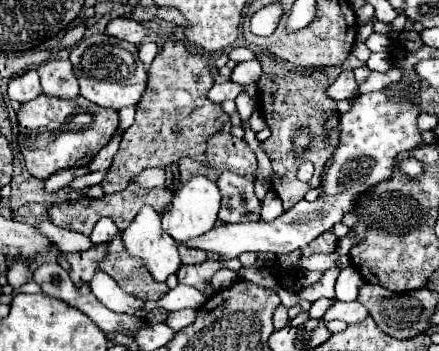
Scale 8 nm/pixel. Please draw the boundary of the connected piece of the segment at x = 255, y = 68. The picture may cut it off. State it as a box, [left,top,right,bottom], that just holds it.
[232,59,262,87]

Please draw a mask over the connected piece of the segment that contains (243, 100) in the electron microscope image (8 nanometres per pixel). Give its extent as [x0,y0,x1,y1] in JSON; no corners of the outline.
[236,93,255,121]

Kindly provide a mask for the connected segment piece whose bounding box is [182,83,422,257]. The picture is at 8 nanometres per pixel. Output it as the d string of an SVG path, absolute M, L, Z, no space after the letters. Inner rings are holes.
M410 83L408 91L404 93L392 93L390 87L384 87L378 93L358 95L352 101L350 111L340 115L340 141L330 165L324 169L322 195L316 201L308 203L302 199L274 221L248 221L214 227L212 231L190 239L188 243L184 241L182 245L190 249L214 251L228 257L238 257L244 251L270 251L274 255L282 255L306 247L318 235L340 223L346 213L354 213L360 193L366 193L370 187L388 181L394 173L396 157L400 153L422 145L422 131L418 131L420 105L414 97L418 89L420 83Z

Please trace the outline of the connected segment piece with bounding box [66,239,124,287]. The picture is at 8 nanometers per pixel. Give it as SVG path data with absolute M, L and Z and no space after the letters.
M114 239L104 245L94 245L90 251L84 251L84 253L66 253L66 259L72 265L70 277L74 285L80 287L82 283L90 283L90 277L94 277L94 273L98 271L98 263L108 253L124 253L122 239Z

